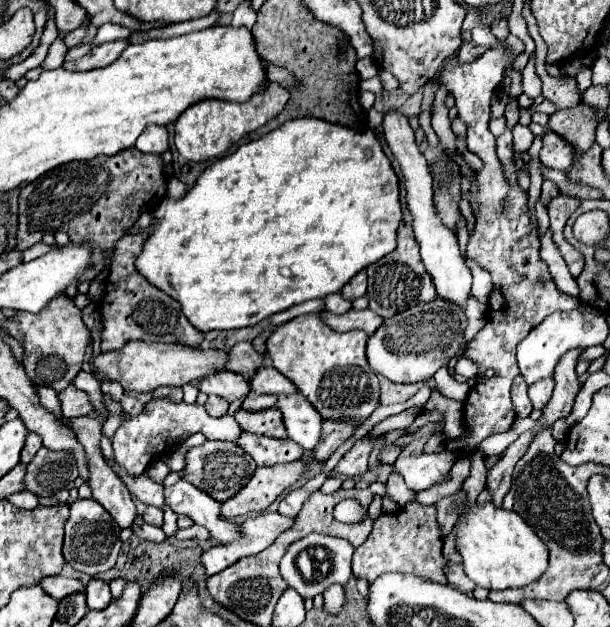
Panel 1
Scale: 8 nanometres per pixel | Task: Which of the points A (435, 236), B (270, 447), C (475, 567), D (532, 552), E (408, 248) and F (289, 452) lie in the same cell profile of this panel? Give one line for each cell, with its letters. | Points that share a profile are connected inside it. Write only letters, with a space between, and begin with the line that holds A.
A
B F
C D
E

